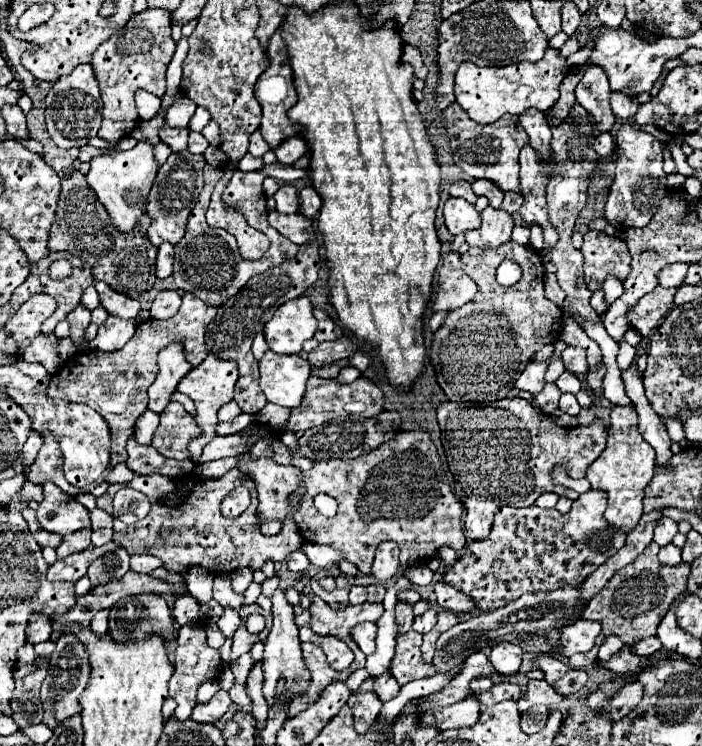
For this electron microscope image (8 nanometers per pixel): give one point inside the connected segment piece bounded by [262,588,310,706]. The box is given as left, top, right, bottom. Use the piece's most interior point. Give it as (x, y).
(282, 656)

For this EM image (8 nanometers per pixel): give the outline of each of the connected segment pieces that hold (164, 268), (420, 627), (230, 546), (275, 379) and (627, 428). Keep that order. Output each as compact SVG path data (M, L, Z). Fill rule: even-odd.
M162 242L158 246L158 258L156 258L156 276L168 278L172 274L172 260L174 260L174 246L168 242Z
M430 608L430 610L426 610L422 616L414 619L412 629L420 632L420 634L426 634L426 632L430 632L434 626L436 626L436 612Z
M240 468L228 470L222 478L212 478L212 480L196 478L188 496L184 496L182 502L176 506L166 504L168 494L176 492L178 488L178 482L174 478L164 478L162 474L150 474L150 476L138 476L126 486L144 492L152 508L144 520L134 524L124 524L114 518L113 541L126 548L128 554L158 556L168 572L184 574L192 566L202 566L214 574L234 572L240 566L246 566L250 570L260 570L266 564L266 560L280 562L302 546L303 537L299 534L300 530L292 518L286 518L282 522L282 530L276 536L264 536L260 532L260 524L256 518L256 506L258 506L256 488L252 478L248 478L248 474L244 474ZM242 484L246 488L252 488L252 504L248 506L248 512L240 514L236 520L224 518L220 514L220 500L232 488Z
M268 350L260 360L260 388L274 404L296 408L310 378L308 360L298 354L274 354Z
M614 405L610 413L605 450L598 456L598 460L588 466L586 478L594 490L604 490L608 494L608 508L604 512L604 518L624 534L634 530L642 516L644 488L650 484L656 468L654 456L656 454L652 446L638 432L638 414L634 412L634 408Z

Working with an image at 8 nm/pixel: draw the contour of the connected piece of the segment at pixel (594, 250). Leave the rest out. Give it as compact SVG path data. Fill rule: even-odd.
M604 232L584 234L580 248L584 256L584 280L590 292L598 290L608 274L624 280L630 270L630 254L622 238L608 236Z

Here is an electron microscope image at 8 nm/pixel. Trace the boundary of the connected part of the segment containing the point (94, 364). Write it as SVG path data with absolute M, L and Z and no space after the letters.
M186 292L182 296L182 306L176 316L168 320L146 320L138 324L136 334L128 340L128 344L116 352L100 352L100 350L88 350L88 352L78 352L70 360L66 360L64 368L52 376L48 396L52 398L62 398L78 404L86 404L100 412L104 420L110 426L112 434L112 462L110 468L116 466L118 458L120 462L126 460L126 440L128 436L134 434L134 424L138 416L146 410L148 404L148 394L146 390L156 378L158 364L156 356L158 352L172 340L184 340L186 346L194 348L194 358L188 358L192 366L198 366L206 356L208 350L204 346L206 338L206 328L216 316L216 308L204 304L200 298L194 294Z

